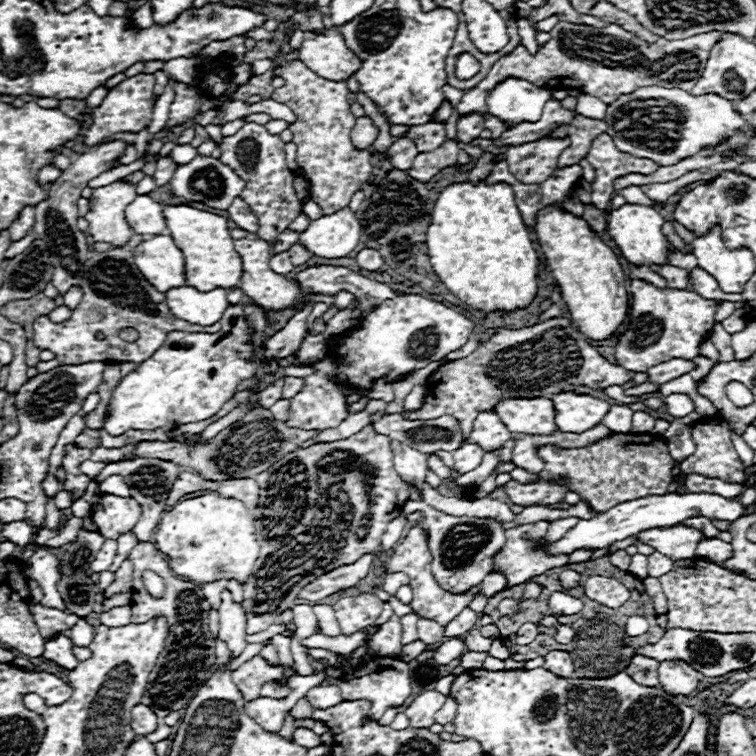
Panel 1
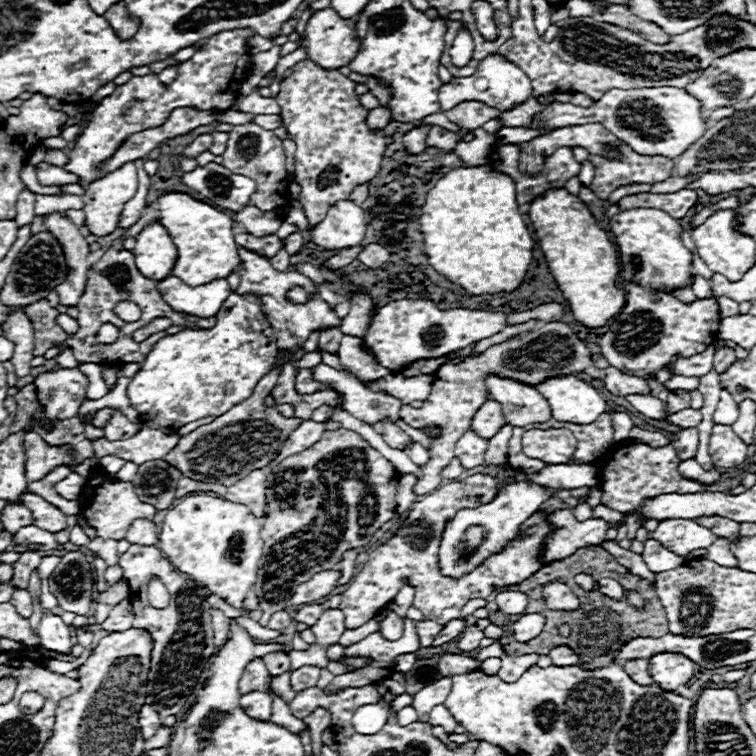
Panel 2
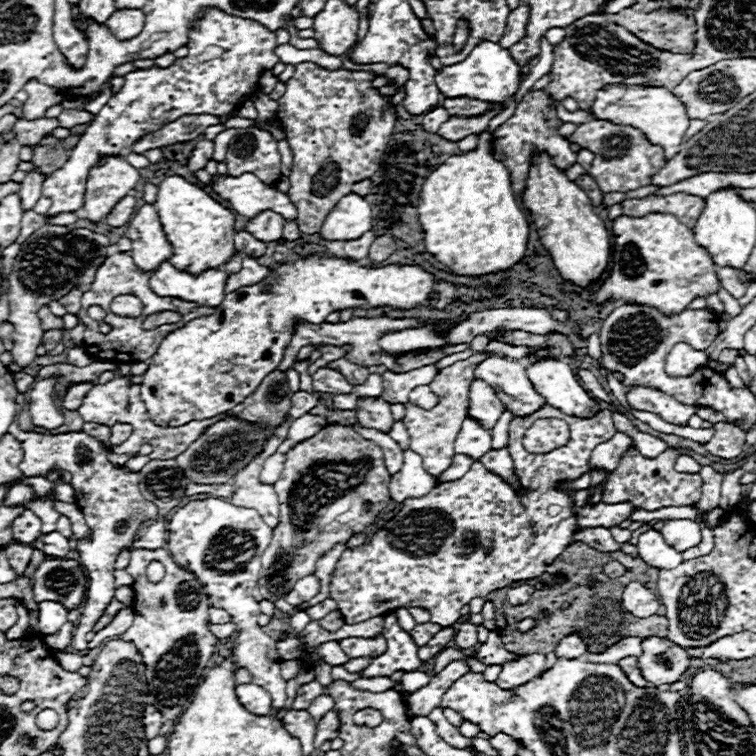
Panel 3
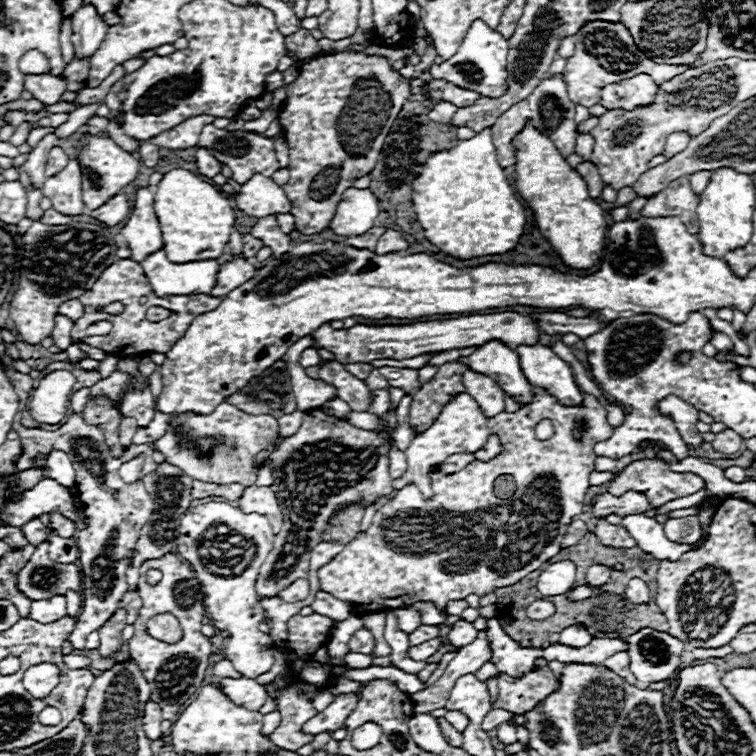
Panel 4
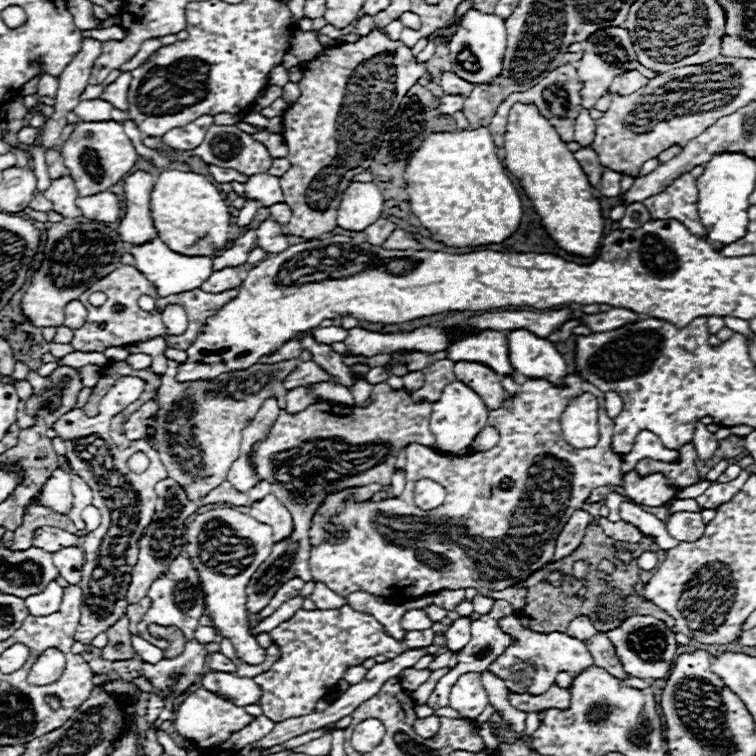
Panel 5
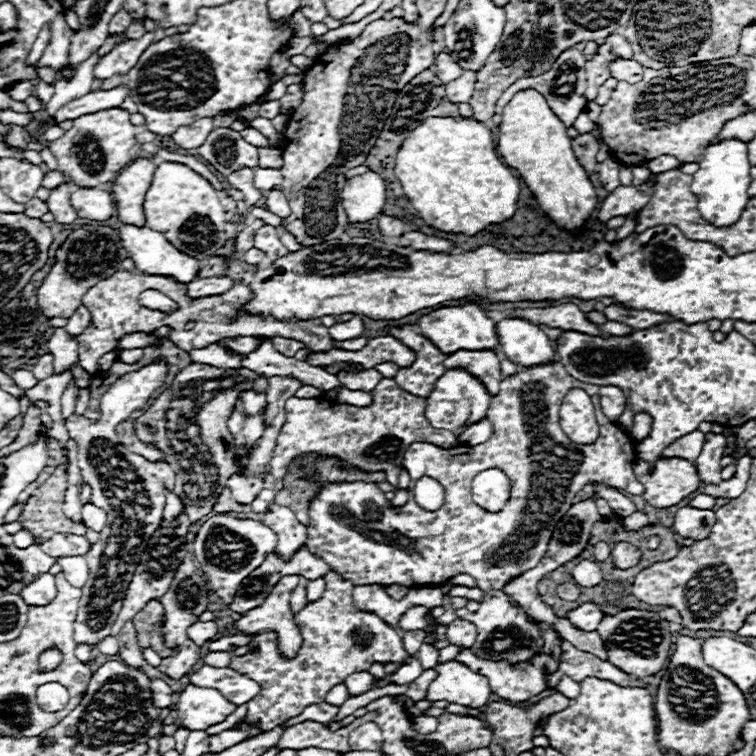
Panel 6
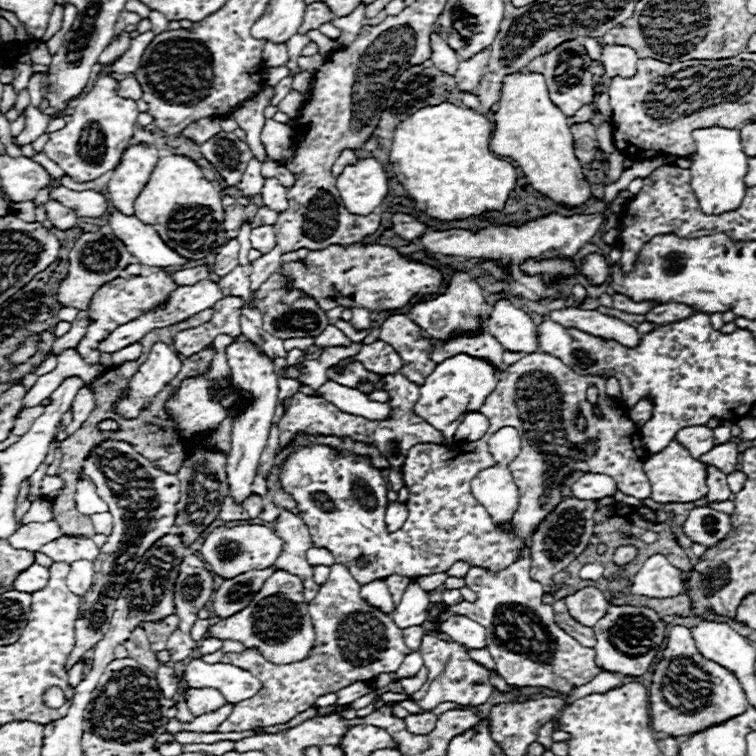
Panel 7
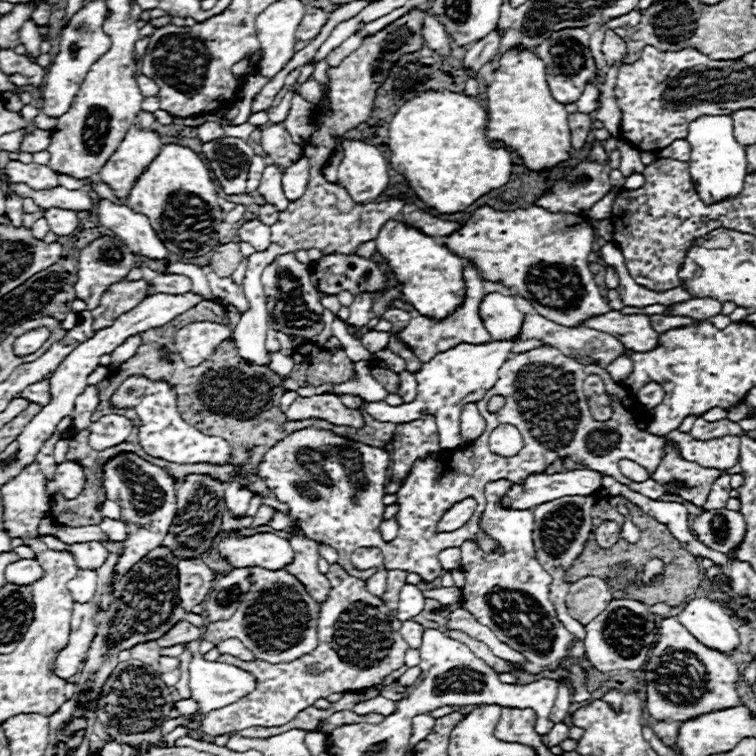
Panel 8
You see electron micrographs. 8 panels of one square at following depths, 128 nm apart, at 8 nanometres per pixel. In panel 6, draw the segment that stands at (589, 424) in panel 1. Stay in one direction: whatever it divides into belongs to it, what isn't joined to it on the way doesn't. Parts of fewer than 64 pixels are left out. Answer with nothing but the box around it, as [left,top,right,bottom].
[496,318,556,368]

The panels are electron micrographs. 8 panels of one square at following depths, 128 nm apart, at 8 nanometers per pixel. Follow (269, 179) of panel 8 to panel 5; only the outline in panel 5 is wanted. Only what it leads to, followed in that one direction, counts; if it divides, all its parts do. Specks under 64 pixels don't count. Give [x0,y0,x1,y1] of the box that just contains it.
[270,204,292,226]

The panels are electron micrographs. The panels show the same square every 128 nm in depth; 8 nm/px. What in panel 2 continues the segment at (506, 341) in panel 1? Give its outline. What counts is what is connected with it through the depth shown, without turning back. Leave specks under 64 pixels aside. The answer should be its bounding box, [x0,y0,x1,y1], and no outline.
[400,322,650,496]

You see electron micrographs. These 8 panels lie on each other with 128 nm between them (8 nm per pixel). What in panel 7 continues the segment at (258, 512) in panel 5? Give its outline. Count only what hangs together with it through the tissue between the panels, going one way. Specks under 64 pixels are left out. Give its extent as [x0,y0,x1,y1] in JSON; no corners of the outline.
[274,510,318,602]

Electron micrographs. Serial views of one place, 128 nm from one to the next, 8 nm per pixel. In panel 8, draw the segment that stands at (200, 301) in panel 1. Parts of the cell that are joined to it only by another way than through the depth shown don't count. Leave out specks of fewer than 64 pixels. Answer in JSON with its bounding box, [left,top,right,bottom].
[98,200,170,260]

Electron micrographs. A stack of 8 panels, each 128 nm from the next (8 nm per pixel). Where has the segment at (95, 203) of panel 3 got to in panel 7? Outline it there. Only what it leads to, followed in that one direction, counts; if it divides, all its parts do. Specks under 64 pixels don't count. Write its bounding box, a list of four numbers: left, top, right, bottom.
[44,72,140,182]

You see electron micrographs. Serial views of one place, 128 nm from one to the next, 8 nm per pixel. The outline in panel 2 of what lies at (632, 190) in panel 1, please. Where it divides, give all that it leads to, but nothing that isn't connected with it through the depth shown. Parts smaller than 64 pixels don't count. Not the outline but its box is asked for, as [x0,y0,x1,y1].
[618,190,698,218]

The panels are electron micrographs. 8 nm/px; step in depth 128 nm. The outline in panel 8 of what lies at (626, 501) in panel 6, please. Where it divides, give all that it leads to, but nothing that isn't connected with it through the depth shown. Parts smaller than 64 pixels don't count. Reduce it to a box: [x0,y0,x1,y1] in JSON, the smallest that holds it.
[504,470,602,510]

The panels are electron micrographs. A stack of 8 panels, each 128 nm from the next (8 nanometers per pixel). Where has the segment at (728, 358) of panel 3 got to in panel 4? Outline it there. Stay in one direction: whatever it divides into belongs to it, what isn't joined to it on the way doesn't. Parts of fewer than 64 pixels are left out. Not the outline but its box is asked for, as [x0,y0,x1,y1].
[712,332,732,352]

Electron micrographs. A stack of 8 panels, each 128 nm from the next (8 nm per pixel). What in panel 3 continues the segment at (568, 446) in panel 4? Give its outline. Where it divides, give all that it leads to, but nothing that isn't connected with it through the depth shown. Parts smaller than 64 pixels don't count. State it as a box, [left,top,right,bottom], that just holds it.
[330,408,616,648]

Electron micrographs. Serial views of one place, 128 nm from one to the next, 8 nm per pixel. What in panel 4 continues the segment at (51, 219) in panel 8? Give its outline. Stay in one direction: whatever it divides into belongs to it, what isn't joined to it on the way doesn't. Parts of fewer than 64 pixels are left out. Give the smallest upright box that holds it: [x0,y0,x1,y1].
[42,158,84,216]

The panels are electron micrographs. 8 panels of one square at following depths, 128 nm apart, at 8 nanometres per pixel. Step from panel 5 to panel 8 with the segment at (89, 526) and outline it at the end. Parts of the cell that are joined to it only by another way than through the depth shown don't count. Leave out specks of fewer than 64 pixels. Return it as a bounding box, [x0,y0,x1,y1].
[100,518,126,542]

